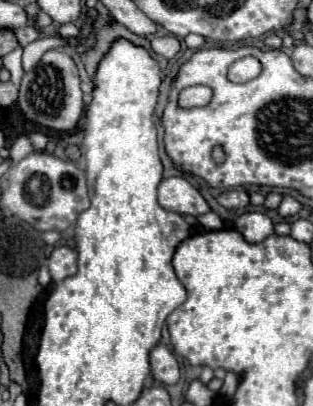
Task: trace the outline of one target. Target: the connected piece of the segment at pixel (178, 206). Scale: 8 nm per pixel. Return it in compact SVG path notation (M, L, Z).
M173 176L173 178L161 180L159 204L177 214L191 214L191 216L183 216L189 224L197 224L197 220L193 216L205 214L209 210L207 202L199 194L199 190L193 184L189 184L183 176Z

